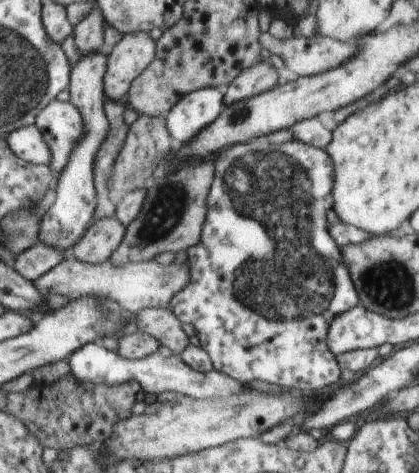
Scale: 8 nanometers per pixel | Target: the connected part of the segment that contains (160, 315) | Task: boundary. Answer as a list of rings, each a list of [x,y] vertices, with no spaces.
[[[169,307],[142,309],[137,315],[136,324],[141,333],[154,337],[175,355],[180,355],[189,345],[189,337],[181,328],[182,323]]]

